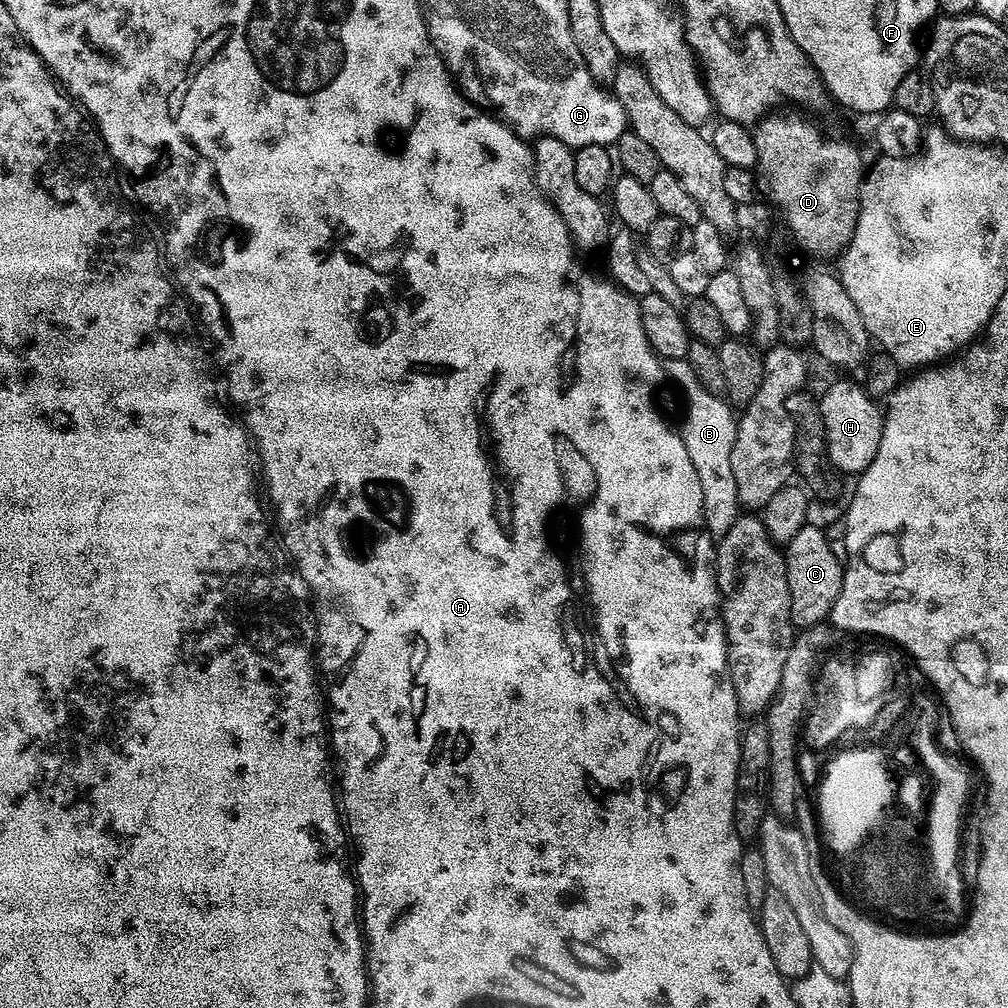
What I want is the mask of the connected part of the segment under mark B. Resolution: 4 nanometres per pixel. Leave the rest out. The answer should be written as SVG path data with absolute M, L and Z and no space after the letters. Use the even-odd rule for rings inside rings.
M686 358L667 361L666 376L669 381L673 380L684 391L684 421L678 424L678 431L690 454L690 462L694 462L698 482L702 482L705 517L711 523L713 520L718 526L717 529L729 528L738 515L734 470L730 470L730 450L734 450L734 438L738 423L734 412L732 416L733 405L717 393L707 392L702 386L702 382L698 382L698 378Z

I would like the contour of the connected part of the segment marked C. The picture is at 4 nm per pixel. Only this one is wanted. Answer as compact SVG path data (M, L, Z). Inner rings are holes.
M812 522L805 523L798 534L786 546L786 559L788 561L788 589L790 590L790 619L797 629L813 628L815 624L823 624L832 615L832 607L842 590L844 581L844 564L830 550L829 540L824 536L823 527L815 528Z

